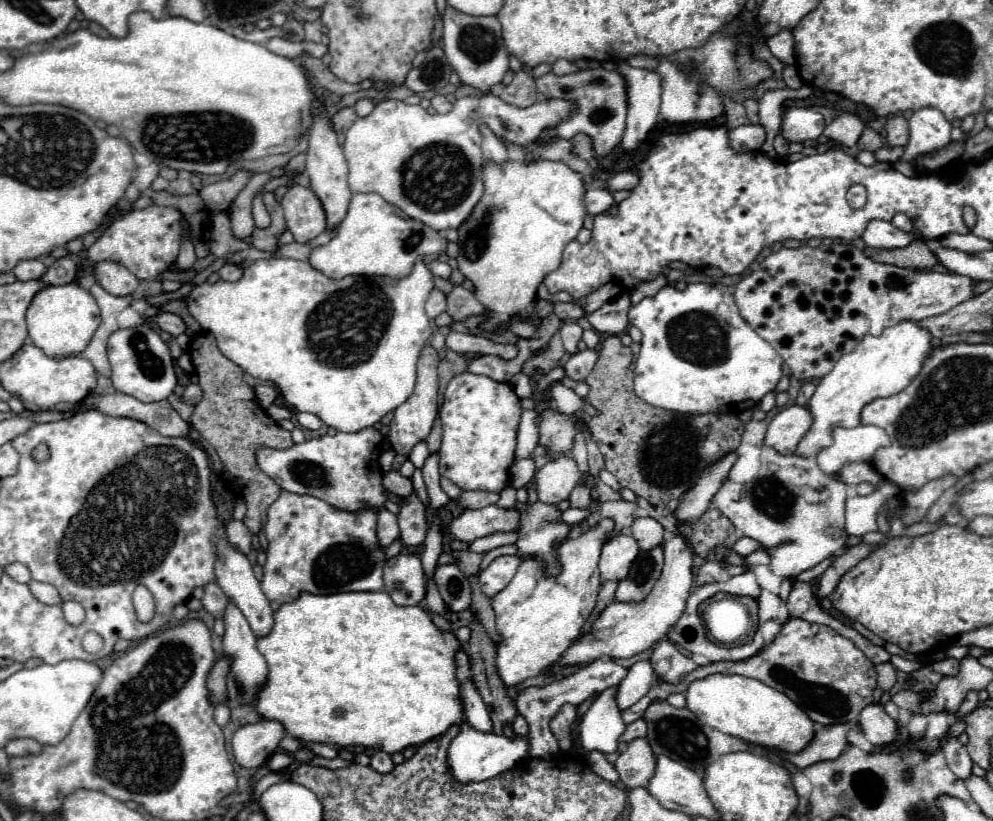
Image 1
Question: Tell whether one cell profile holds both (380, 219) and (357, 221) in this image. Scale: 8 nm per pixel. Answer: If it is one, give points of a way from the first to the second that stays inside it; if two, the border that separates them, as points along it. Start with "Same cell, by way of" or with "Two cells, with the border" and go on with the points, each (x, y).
Same cell, by way of (369, 222)

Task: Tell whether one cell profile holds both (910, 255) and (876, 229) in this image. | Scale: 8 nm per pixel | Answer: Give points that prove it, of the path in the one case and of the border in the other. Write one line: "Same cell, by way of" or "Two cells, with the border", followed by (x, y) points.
Two cells, with the border (866, 247), (883, 250), (894, 250), (895, 248), (908, 246), (908, 243), (911, 243), (913, 240), (916, 240), (920, 237)

